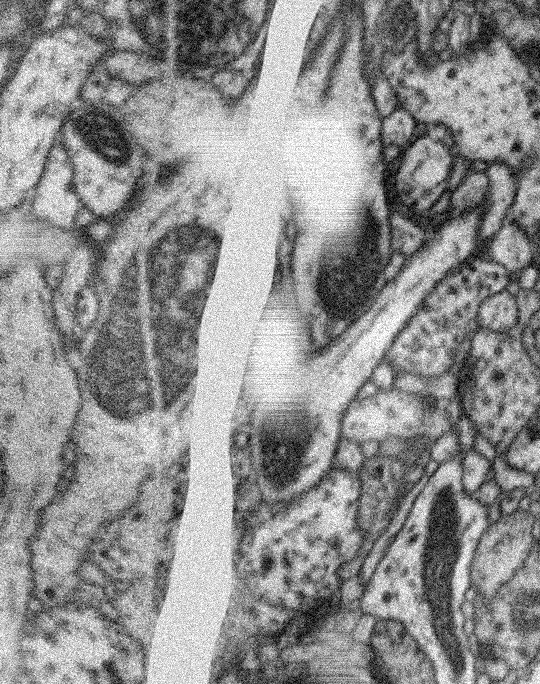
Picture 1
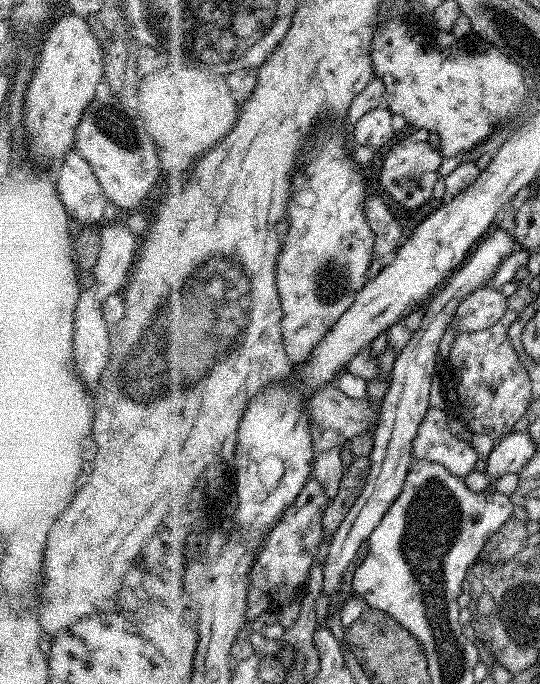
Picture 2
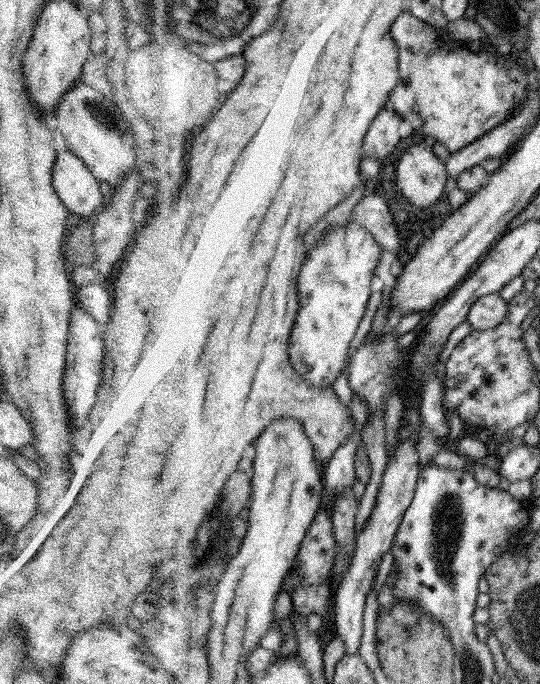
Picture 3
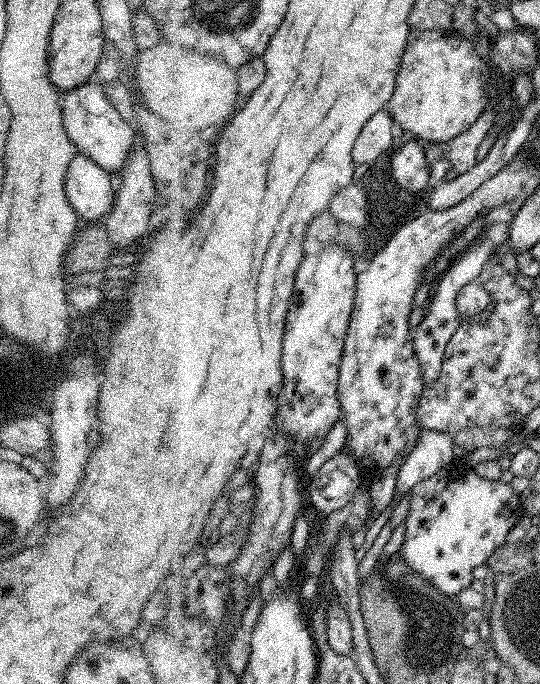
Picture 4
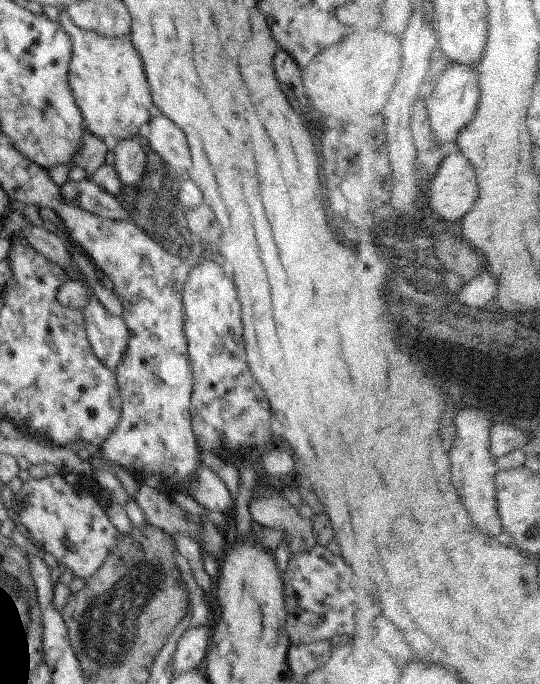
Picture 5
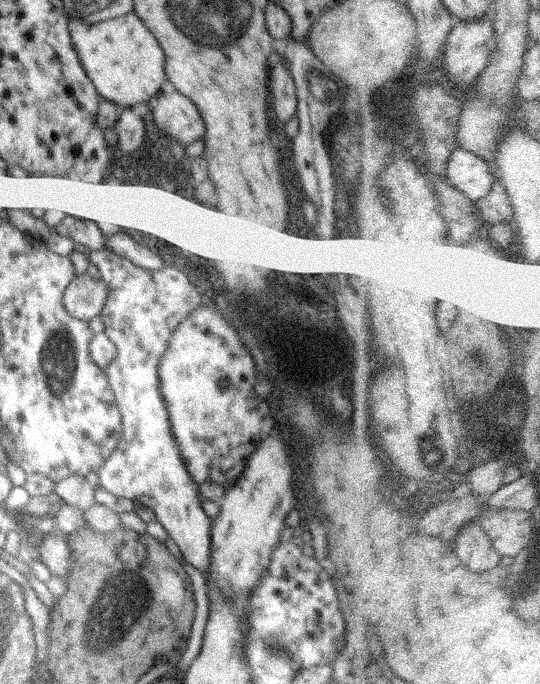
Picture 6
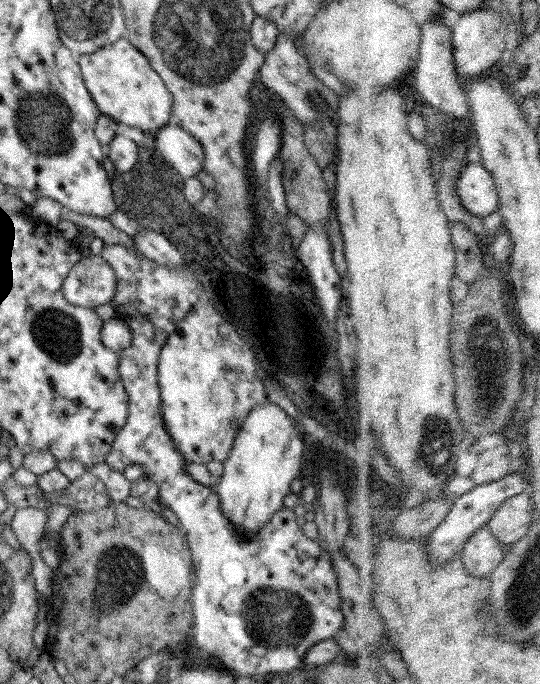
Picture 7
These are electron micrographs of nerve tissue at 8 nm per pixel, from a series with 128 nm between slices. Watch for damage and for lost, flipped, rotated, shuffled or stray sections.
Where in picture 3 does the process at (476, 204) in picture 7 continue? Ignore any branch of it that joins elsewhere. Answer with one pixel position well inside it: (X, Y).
(77, 191)

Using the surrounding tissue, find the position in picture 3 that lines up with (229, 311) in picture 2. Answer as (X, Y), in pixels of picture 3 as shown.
(241, 318)

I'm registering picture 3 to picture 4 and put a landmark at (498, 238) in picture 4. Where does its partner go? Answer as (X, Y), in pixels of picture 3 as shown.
(508, 244)

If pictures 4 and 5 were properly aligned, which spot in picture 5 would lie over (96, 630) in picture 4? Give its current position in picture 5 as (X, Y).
(443, 630)

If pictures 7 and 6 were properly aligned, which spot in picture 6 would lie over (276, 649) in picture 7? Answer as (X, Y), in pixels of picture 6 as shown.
(272, 673)

